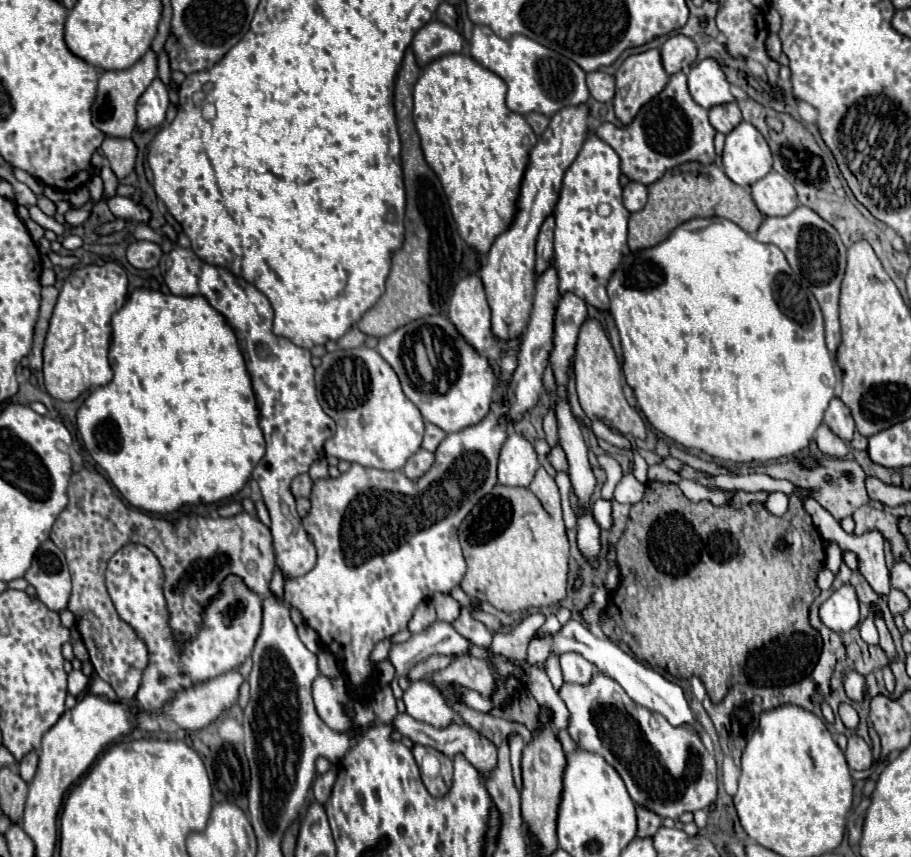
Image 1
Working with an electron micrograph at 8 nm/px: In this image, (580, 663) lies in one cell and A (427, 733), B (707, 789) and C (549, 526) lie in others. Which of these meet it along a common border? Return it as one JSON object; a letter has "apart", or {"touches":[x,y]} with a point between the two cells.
{"A":"apart","B":{"touches":[581,683]},"C":"apart"}

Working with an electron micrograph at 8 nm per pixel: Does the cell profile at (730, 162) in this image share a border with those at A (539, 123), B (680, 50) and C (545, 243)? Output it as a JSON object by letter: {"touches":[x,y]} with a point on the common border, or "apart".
{"A":"apart","B":"apart","C":"apart"}

